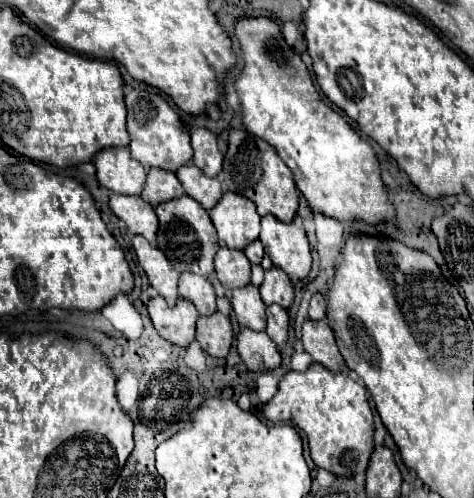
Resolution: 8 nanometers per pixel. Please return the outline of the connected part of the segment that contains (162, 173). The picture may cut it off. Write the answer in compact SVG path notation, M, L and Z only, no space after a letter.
M149 168L147 180L141 192L141 198L147 200L149 204L161 204L167 200L173 200L175 196L183 196L185 190L181 182L177 180L175 172L169 170L159 170L159 168Z

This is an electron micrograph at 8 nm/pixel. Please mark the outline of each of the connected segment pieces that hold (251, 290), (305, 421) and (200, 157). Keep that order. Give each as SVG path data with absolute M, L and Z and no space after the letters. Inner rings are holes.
M247 284L245 288L235 288L231 294L231 304L241 326L247 326L251 330L265 328L265 304L259 296L257 286Z
M313 362L305 372L289 370L281 380L277 394L263 406L271 422L291 422L305 432L311 458L319 468L337 476L363 474L373 448L373 412L365 386L345 372L331 372Z
M195 128L191 132L191 144L195 150L193 164L199 166L207 176L217 176L223 166L223 152L217 136L207 128Z

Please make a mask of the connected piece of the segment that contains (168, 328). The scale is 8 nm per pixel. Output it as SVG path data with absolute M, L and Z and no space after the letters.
M155 296L147 304L155 330L177 346L189 346L195 340L195 322L199 318L195 306L185 298L179 298L175 306L169 306L161 296Z

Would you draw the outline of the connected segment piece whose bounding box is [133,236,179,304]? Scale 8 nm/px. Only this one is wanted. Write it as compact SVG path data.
M133 236L133 248L135 248L137 260L143 266L151 286L167 302L173 304L179 298L179 292L177 292L179 272L171 266L167 256L163 252L159 252L159 248L153 246L151 242L147 242L143 236Z

